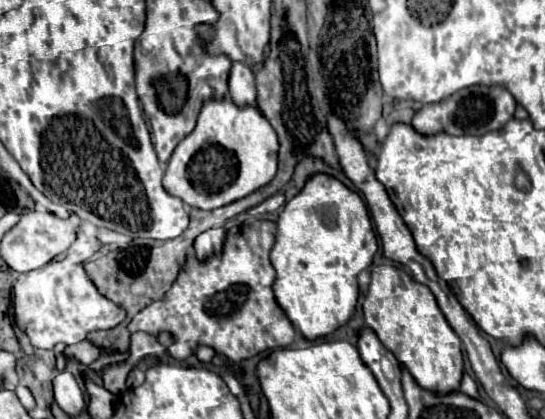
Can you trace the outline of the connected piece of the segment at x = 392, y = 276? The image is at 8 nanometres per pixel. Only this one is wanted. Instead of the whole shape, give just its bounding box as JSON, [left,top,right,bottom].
[363,266,463,394]

